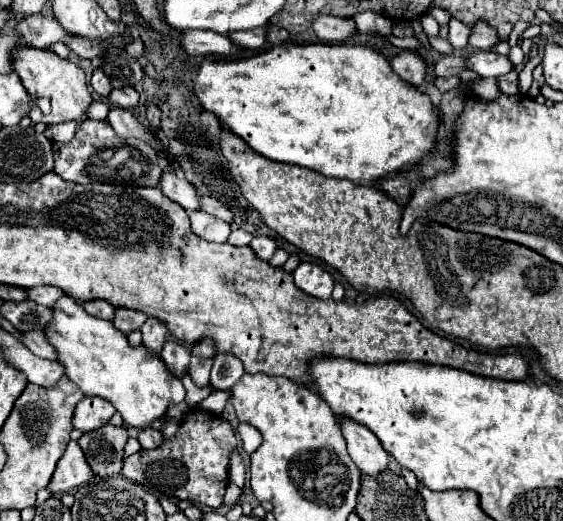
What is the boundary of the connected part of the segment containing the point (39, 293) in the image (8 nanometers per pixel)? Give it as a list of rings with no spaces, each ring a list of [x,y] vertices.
[[[33,287],[27,291],[29,293],[29,299],[35,301],[35,303],[41,303],[41,305],[47,305],[51,307],[53,303],[57,303],[61,297],[65,297],[65,293],[59,289],[59,287]]]

